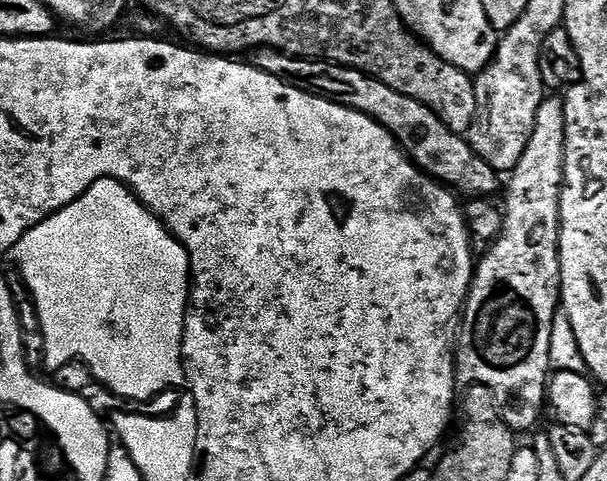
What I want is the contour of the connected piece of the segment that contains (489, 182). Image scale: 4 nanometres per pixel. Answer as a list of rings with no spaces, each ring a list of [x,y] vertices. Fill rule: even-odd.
[[[267,47],[251,50],[250,64],[266,75],[274,75],[274,79],[282,79],[282,83],[290,87],[298,87],[298,91],[315,93],[317,97],[324,97],[374,119],[379,125],[386,127],[390,135],[394,135],[413,165],[417,165],[422,172],[439,181],[441,185],[447,185],[457,194],[473,193],[473,198],[488,199],[499,185],[501,188],[502,181],[496,170],[472,150],[467,136],[450,131],[450,127],[446,127],[446,123],[442,123],[442,119],[438,119],[438,115],[434,115],[430,107],[418,103],[418,99],[410,99],[410,95],[402,95],[402,91],[386,87],[386,83],[374,79],[361,69]]]

